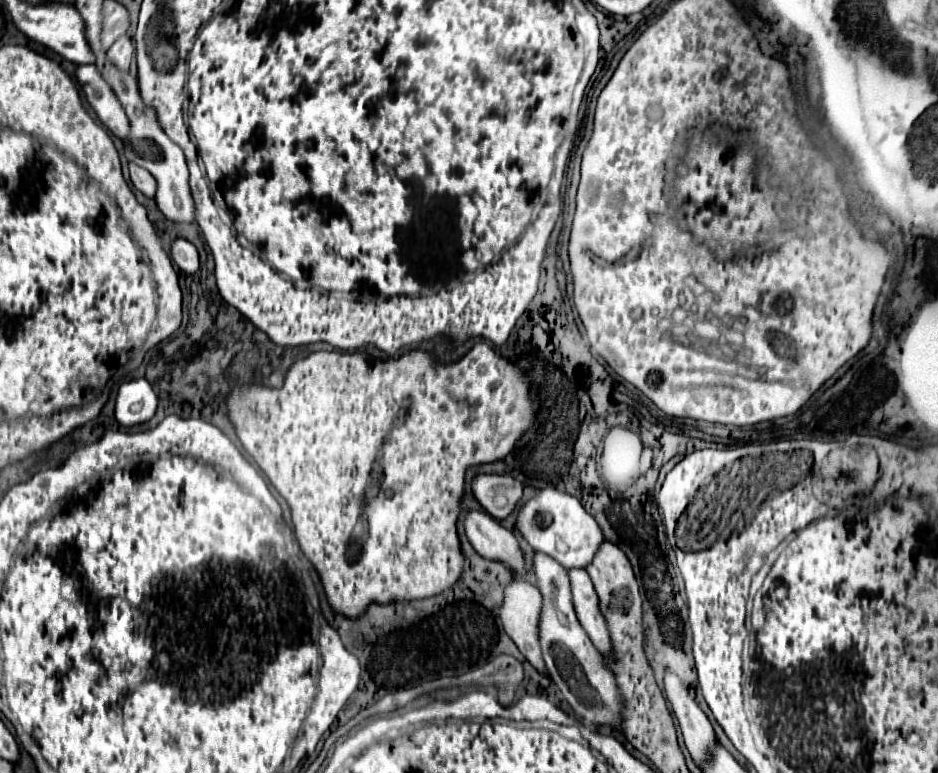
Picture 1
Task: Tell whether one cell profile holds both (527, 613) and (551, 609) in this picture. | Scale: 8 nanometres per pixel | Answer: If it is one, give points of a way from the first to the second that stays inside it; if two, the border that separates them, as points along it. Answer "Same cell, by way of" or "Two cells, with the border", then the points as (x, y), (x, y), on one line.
Two cells, with the border (535, 584), (541, 594), (542, 603), (538, 624), (539, 649), (541, 650), (548, 676)

